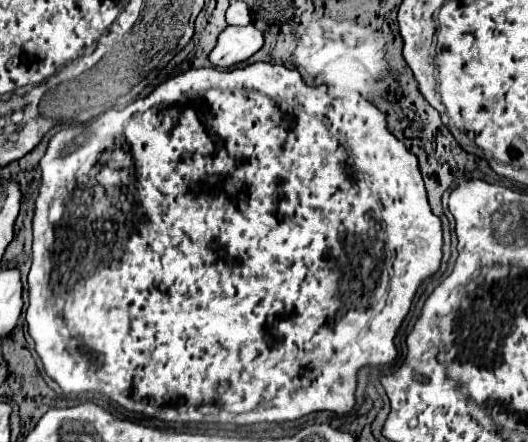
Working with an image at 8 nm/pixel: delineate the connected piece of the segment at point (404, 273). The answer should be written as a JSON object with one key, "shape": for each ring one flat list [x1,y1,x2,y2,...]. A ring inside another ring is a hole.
{"shape":[[253,63,239,69,191,69,187,73,175,75,161,83,151,95,145,99,137,99,135,103,123,107,123,109,109,109,103,115,99,115,95,121,85,125,73,125,57,131,51,141,45,157,39,163,43,171,39,197,35,203,35,217,33,217,33,265,29,271,29,309,27,309,27,325,29,335,35,341,35,351,43,361,43,367,51,379,55,379,65,393,83,393,83,391,99,391,107,395,109,399,117,401,121,407,137,413,145,413,149,417,157,417,163,421,181,421,181,423,237,423,237,425,251,425,251,423,279,423,279,421,293,421,301,415,313,413,313,411,335,411,335,413,347,413,355,405,355,377,357,371,365,365,379,365,379,363,391,363,397,357,397,349,393,345,393,339,409,313,411,301,415,297,417,287,423,279,433,275,439,269,441,263,441,219,433,215,423,177,417,167,417,157,407,151,407,147,393,137,387,131,385,115,369,103,361,95,351,97,335,97,329,101,327,87,309,87,303,83,297,69,287,69,283,65,271,65,271,63],[305,107,315,107,315,115,307,113],[95,179,99,181,101,191,95,187]]}

